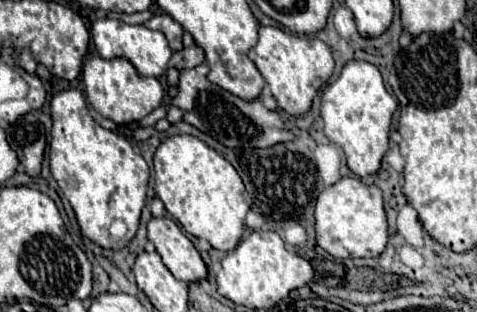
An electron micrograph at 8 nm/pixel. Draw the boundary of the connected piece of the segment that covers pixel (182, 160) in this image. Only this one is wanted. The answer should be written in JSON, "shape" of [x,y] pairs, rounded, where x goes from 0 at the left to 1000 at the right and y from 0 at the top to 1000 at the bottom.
{"shape":[[[394,429],[361,436],[323,494],[323,609],[352,686],[411,763],[428,763],[453,801],[482,808],[512,750],[512,699],[528,635],[491,532],[423,449]]]}

